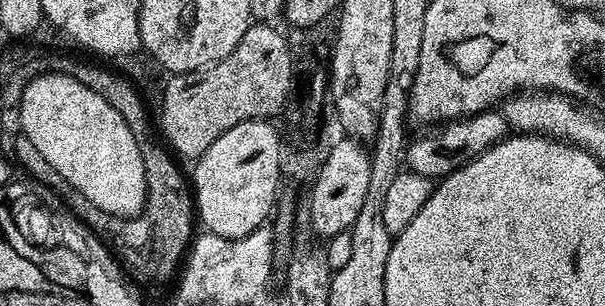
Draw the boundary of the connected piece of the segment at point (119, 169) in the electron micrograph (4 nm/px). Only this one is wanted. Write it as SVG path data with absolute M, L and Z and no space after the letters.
M48 72L32 79L24 89L20 104L20 128L37 147L37 152L49 160L49 164L75 190L80 190L85 200L93 200L99 210L118 218L134 218L142 214L147 205L147 165L139 151L135 134L129 124L93 89L79 83L73 75Z

